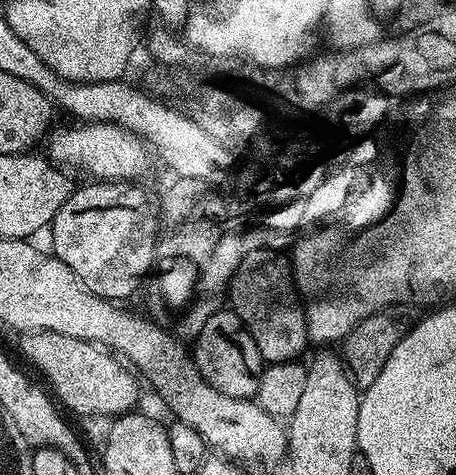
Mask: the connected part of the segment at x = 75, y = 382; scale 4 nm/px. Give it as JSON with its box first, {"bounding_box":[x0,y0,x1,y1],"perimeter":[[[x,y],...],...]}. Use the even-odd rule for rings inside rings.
{"bounding_box":[20,331,141,419],"perimeter":[[[55,331],[27,333],[20,339],[22,355],[49,380],[48,388],[55,397],[57,392],[56,400],[66,410],[74,409],[85,417],[116,419],[138,408],[141,389],[137,386],[138,378],[134,370],[122,364],[110,350],[100,344],[75,339],[71,335],[59,335]]]}

